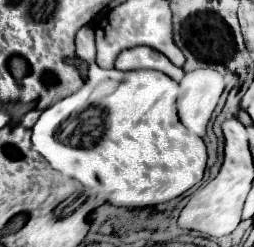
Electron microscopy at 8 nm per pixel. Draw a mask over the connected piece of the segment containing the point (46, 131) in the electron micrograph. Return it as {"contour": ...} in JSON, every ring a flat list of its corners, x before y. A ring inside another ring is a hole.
{"contour":[[83,26,75,37,76,55,80,59,91,59,85,86,75,94,55,102,47,108,31,130,35,150,45,162,61,172,65,178,73,178,85,188,103,194,105,202,125,208,145,208,167,200,173,200,195,186,205,172,207,150,199,136,191,134,177,116,177,92,179,84,167,74,157,70,103,70,95,64,95,32]]}

